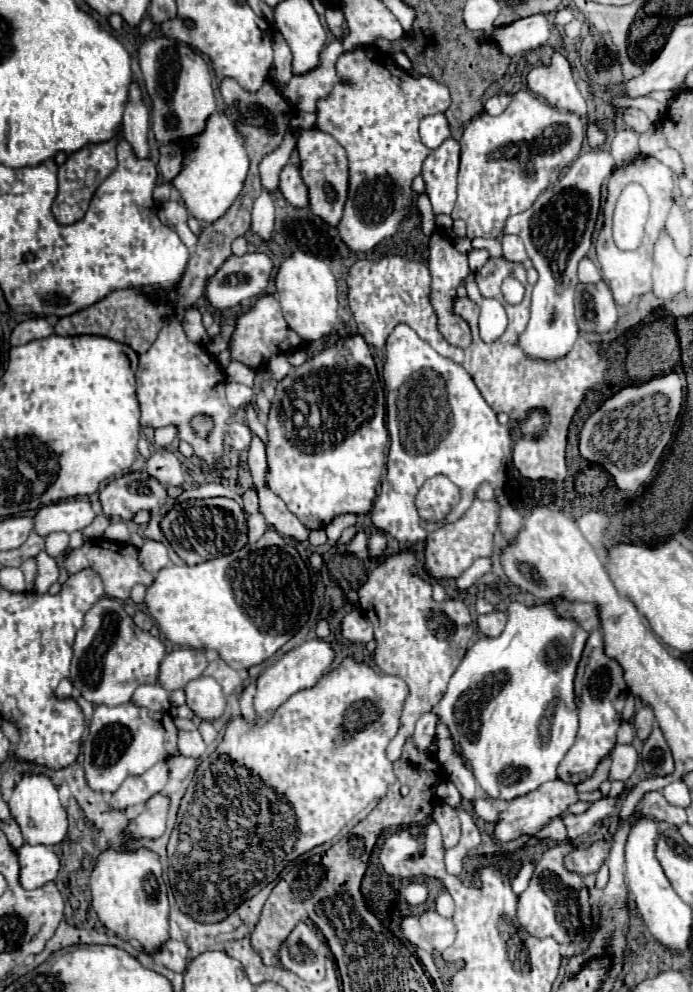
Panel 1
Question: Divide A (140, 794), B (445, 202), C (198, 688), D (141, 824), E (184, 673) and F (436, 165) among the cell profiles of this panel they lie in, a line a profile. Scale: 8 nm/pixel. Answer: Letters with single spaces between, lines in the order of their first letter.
A
B F
C
D
E

